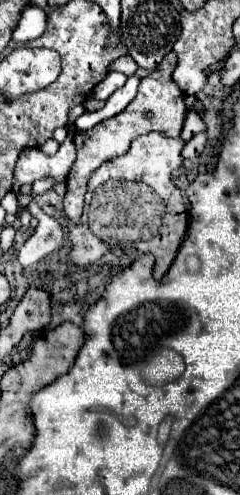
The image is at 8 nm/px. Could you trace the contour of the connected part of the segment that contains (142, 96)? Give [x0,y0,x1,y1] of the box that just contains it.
[63,52,187,222]

